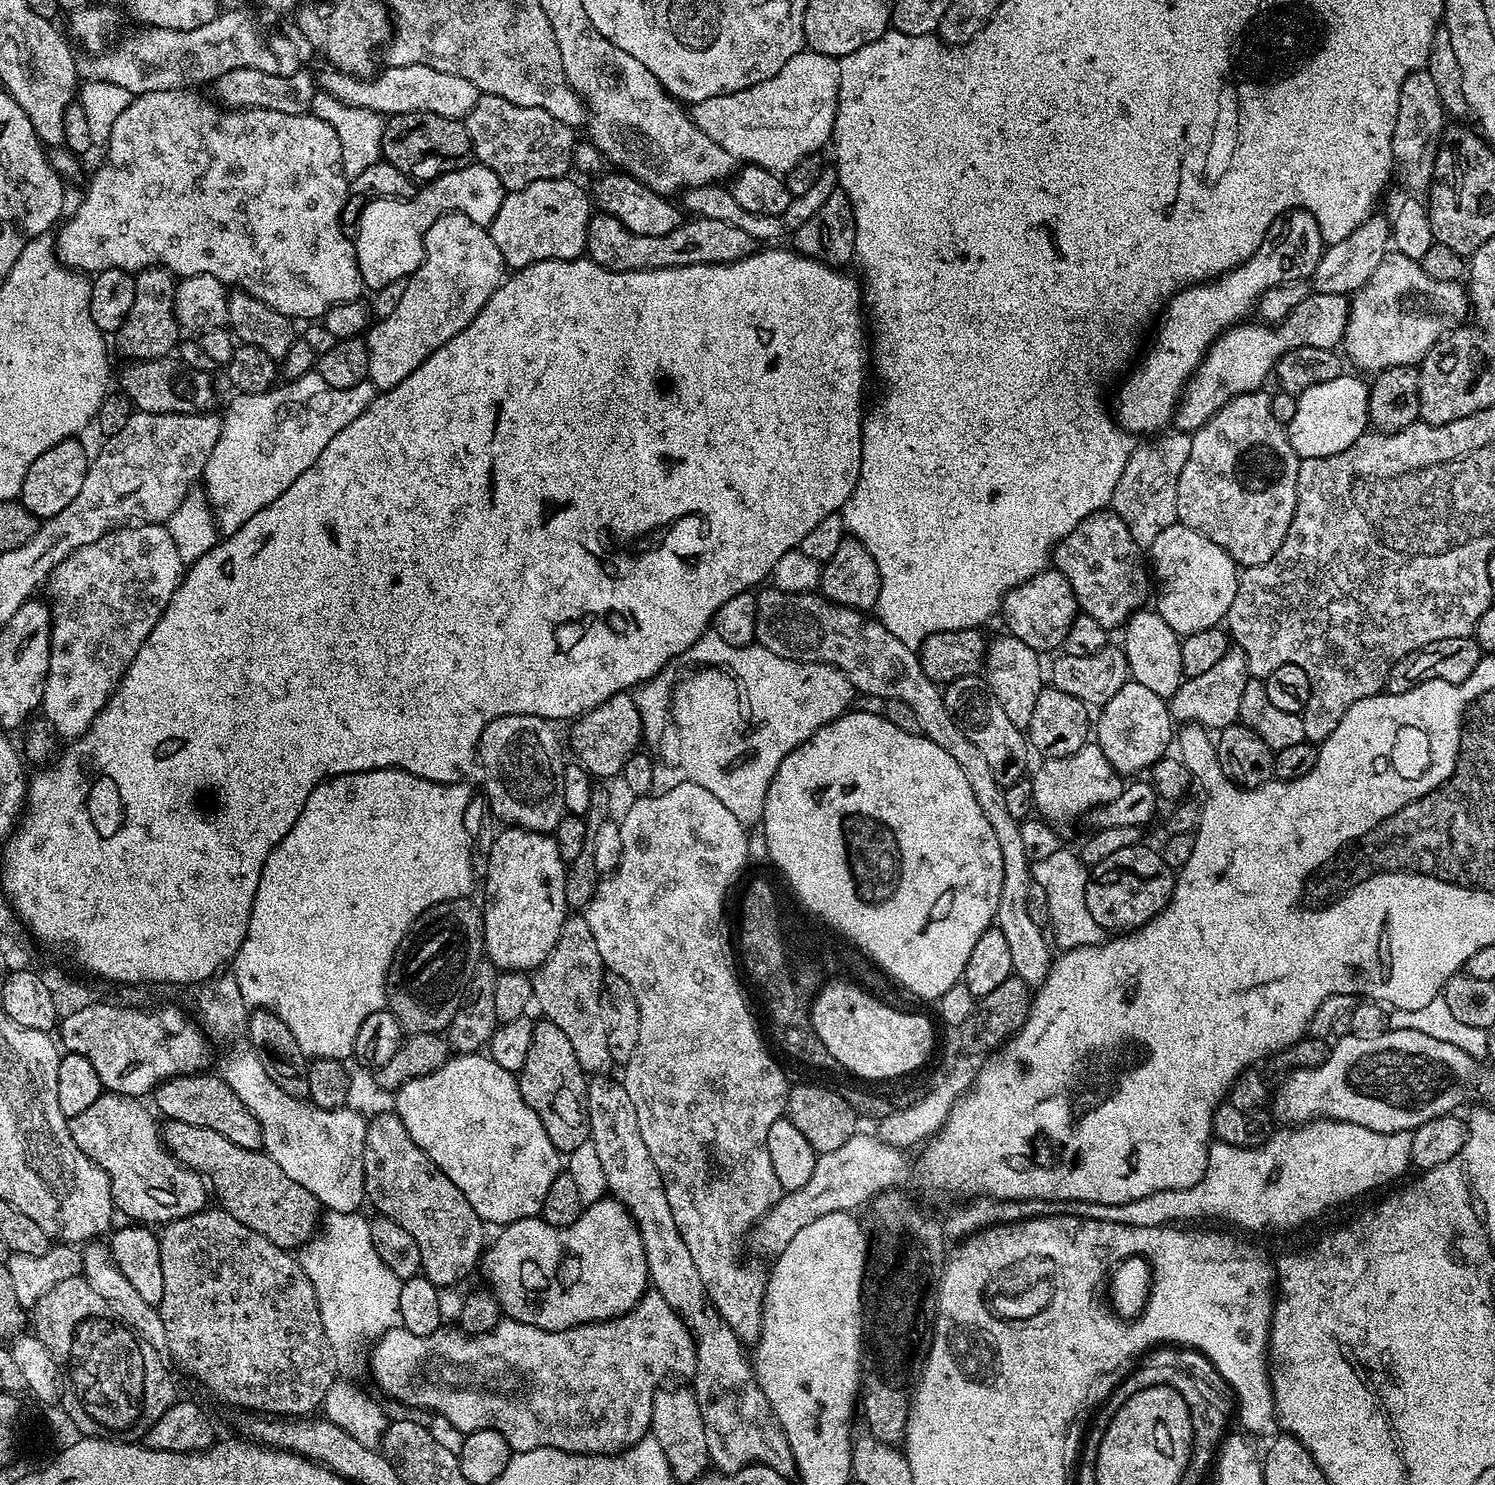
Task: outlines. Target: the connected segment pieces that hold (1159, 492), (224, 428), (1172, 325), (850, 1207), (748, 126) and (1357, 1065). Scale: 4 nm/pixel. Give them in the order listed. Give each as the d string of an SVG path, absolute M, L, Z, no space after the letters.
M1168 430L1149 440L1152 440L1149 444L1141 443L1132 451L1130 462L1126 462L1126 470L1122 470L1122 478L1118 478L1118 486L1114 486L1110 505L1111 511L1116 512L1122 522L1126 522L1130 534L1134 534L1134 542L1138 542L1145 550L1151 549L1154 538L1158 538L1166 526L1177 523L1178 478L1182 474L1182 466L1186 466L1186 458L1190 458L1192 445L1191 435L1179 430Z
M314 370L266 392L233 395L228 409L222 412L218 442L210 450L202 477L202 491L216 517L217 529L224 534L237 532L258 510L290 490L332 439L377 395L378 389L369 379L358 386L335 388Z
M1308 218L1305 221L1304 228L1297 232L1288 232L1285 236L1273 235L1263 240L1260 249L1249 260L1236 271L1219 277L1217 282L1193 284L1169 299L1159 321L1156 341L1144 365L1120 390L1118 423L1125 432L1156 434L1167 429L1173 423L1181 392L1216 337L1233 324L1241 323L1247 317L1244 315L1257 307L1260 296L1270 290L1270 286L1311 277L1320 256L1326 251L1326 245L1315 220Z
M857 1134L842 1142L838 1150L819 1153L814 1174L810 1174L806 1186L793 1192L784 1192L779 1202L753 1224L751 1247L753 1244L760 1256L775 1257L786 1250L786 1246L790 1246L790 1238L794 1238L802 1226L810 1226L810 1222L815 1222L825 1214L852 1212L859 1204L867 1205L875 1200L881 1192L895 1189L899 1185L896 1183L908 1172L908 1160L904 1156L907 1155L901 1149L882 1142L876 1134Z
M802 50L766 82L738 90L734 94L722 94L718 98L706 98L690 108L692 121L696 123L722 150L735 156L744 164L756 164L777 174L789 172L802 158L819 153L820 147L832 139L832 127L836 117L838 90L840 89L840 66L835 56Z
M1393 1027L1378 1034L1378 1038L1358 1038L1349 1034L1339 1037L1335 1043L1331 1045L1328 1060L1320 1068L1297 1068L1289 1071L1285 1075L1288 1077L1281 1082L1280 1089L1277 1092L1275 1089L1274 1116L1279 1123L1281 1120L1284 1126L1299 1126L1310 1120L1327 1118L1366 1126L1368 1130L1375 1132L1411 1133L1434 1118L1455 1113L1456 1107L1466 1103L1472 1092L1472 1079L1476 1076L1478 1061L1458 1046L1450 1046L1450 1042L1430 1038L1430 1034Z

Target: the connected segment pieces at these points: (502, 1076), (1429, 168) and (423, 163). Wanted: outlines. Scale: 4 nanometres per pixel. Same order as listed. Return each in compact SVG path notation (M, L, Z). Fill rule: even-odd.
M456 1054L441 1068L434 1070L434 1074L414 1078L414 1082L406 1082L406 1086L396 1089L394 1099L396 1099L394 1105L396 1117L402 1122L402 1126L406 1126L406 1134L410 1134L410 1138L414 1138L416 1145L428 1155L430 1162L434 1162L434 1166L438 1166L438 1170L442 1170L442 1174L446 1174L446 1178L450 1178L450 1182L454 1182L454 1186L458 1186L458 1190L466 1194L466 1202L474 1206L474 1214L478 1214L485 1225L507 1226L519 1220L530 1220L540 1216L546 1190L550 1190L554 1178L562 1171L562 1153L556 1149L554 1142L550 1142L550 1134L546 1134L546 1126L542 1126L538 1114L534 1114L534 1110L526 1106L522 1098L520 1081L510 1070L498 1066L498 1062L494 1062L487 1054Z
M1427 70L1411 72L1402 82L1402 90L1398 94L1398 118L1394 122L1394 138L1392 139L1392 158L1394 172L1409 188L1409 193L1424 194L1432 184L1436 152L1440 149L1440 138L1446 127L1446 109L1438 94L1438 86L1434 78L1430 78Z
M403 112L387 117L382 134L382 156L417 182L437 180L442 174L465 168L474 160L464 120L442 118L429 112Z

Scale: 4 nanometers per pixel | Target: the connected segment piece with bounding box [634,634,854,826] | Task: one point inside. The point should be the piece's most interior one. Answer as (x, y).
(722, 717)

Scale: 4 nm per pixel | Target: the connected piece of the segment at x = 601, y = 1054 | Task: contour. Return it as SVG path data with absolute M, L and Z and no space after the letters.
M569 914L564 917L558 942L550 954L531 973L532 998L535 1007L540 1007L539 1015L554 1022L566 1033L566 1038L578 1058L578 1066L586 1074L604 1074L613 1067L610 1058L610 1042L606 1042L608 1021L604 1011L604 982L606 969L598 945L594 943L594 933L590 930L587 915Z

